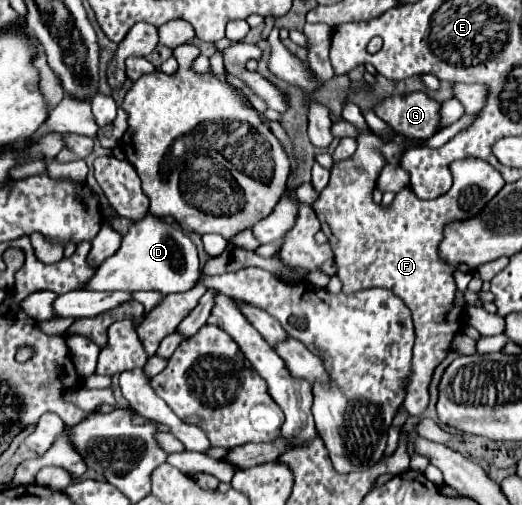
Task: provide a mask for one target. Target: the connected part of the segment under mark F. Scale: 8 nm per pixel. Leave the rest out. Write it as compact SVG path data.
M346 103L342 107L342 119L360 129L358 149L350 159L340 161L332 167L330 183L320 193L318 201L314 203L314 211L320 219L322 233L328 237L328 241L332 245L334 261L338 265L336 275L342 279L342 285L344 285L342 291L354 293L354 291L362 291L362 289L370 289L370 287L386 287L386 289L392 289L406 303L406 307L412 311L414 329L416 329L416 345L414 345L414 359L412 359L412 377L408 381L408 393L406 393L404 407L408 409L410 415L420 417L426 411L428 401L430 401L428 387L432 381L432 373L448 357L448 353L452 351L450 349L452 339L464 327L464 321L460 321L464 309L456 307L456 301L454 301L456 299L456 283L454 283L456 267L444 263L438 257L438 245L444 239L444 227L454 221L466 221L466 219L476 217L488 205L488 201L504 187L504 179L486 161L476 161L476 159L456 161L450 165L452 175L454 175L454 185L446 195L432 199L432 201L420 201L410 189L404 189L404 191L396 193L396 199L388 207L376 205L372 194L376 187L377 177L386 164L386 160L379 151L384 143L380 137L372 135L372 131L366 127L366 121L364 121L358 105Z

